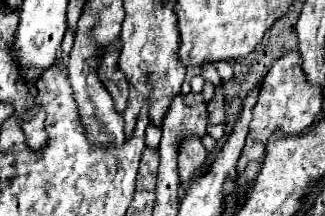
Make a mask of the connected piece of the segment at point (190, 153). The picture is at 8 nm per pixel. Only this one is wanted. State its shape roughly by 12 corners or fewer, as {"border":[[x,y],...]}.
{"border":[[186,138],[178,154],[180,180],[204,170],[208,152],[200,138]]}

